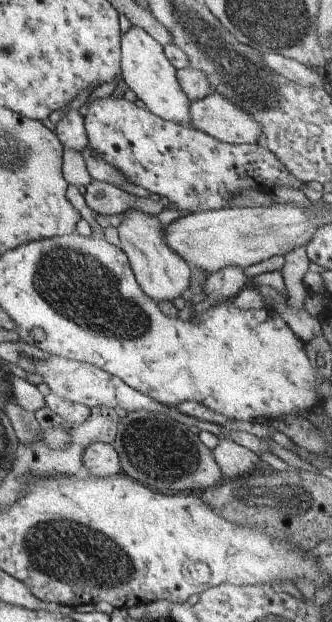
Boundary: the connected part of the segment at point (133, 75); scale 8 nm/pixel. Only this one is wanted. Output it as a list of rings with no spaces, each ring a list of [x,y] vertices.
[[[130,26],[120,34],[121,42],[121,78],[137,98],[146,104],[146,108],[161,119],[189,126],[190,98],[182,92],[176,80],[176,68],[164,53],[164,47],[152,38],[144,28]]]

